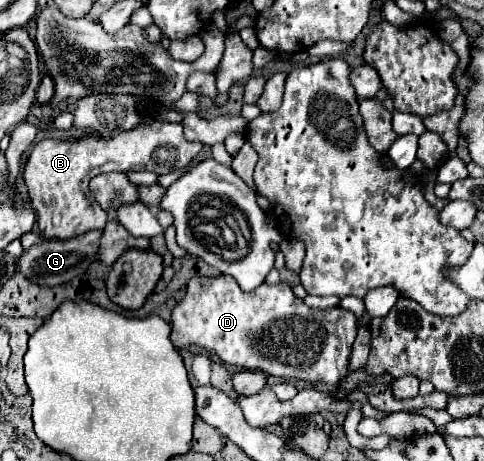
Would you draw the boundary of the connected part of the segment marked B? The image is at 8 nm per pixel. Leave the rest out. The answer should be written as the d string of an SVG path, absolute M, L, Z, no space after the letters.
M149 120L145 124L139 124L135 130L123 132L119 136L113 138L95 138L95 136L83 136L75 142L59 142L59 140L41 140L35 144L33 152L29 154L27 162L25 162L25 170L23 170L23 180L25 186L29 190L31 196L31 206L37 210L37 218L39 218L39 228L43 232L45 238L73 238L77 234L89 232L89 230L101 230L107 222L107 212L99 208L97 200L89 200L89 182L97 176L103 174L99 172L105 164L113 166L113 170L121 170L121 172L141 172L141 170L149 170L155 174L169 174L175 172L179 168L183 168L185 164L189 164L203 146L193 146L191 142L185 140L183 136L183 126L181 124L173 124L173 122L161 122L161 120Z

